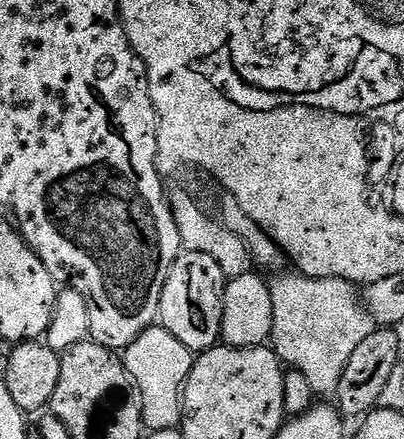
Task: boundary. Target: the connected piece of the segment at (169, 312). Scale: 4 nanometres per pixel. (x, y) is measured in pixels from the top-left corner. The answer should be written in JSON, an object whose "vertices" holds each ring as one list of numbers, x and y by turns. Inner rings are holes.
{"vertices":[[180,253,173,263,173,271,169,271,169,279,165,279,165,291,161,291,161,307,159,321,162,328,168,329,192,354,198,355,220,344,223,332,221,331,221,311,225,303,225,287,229,278,221,271,221,266,210,255,200,253]]}

